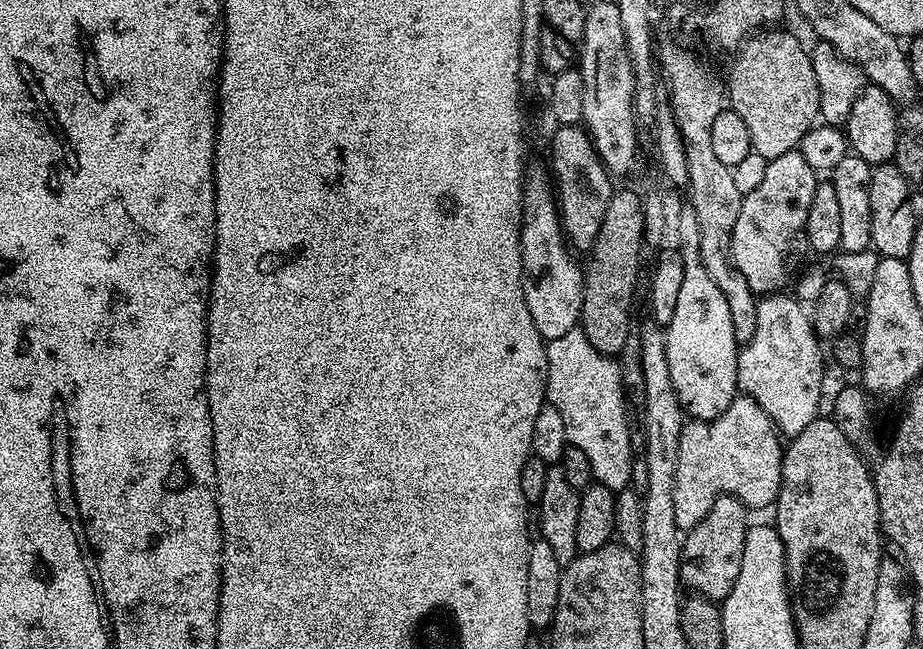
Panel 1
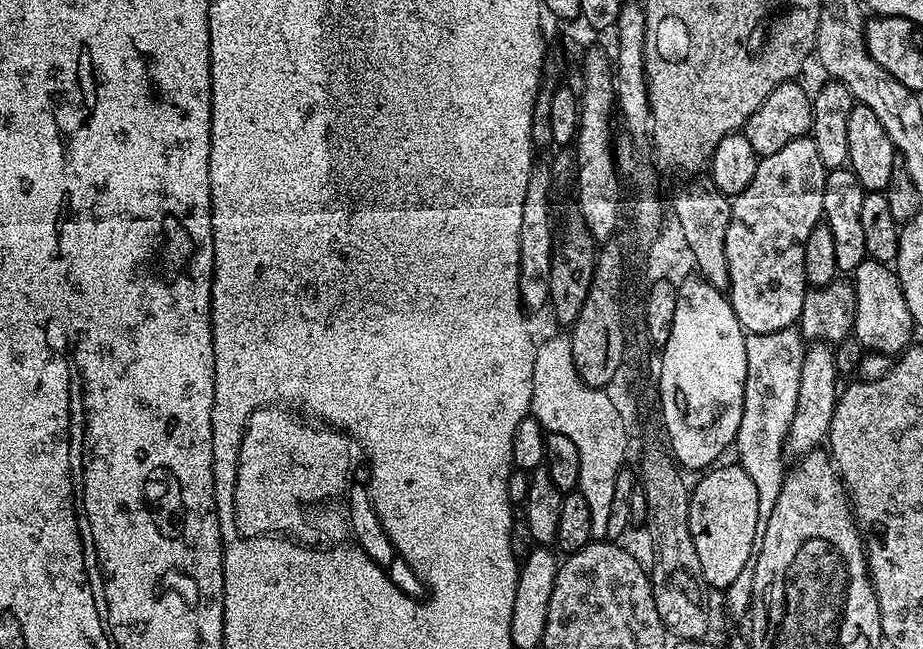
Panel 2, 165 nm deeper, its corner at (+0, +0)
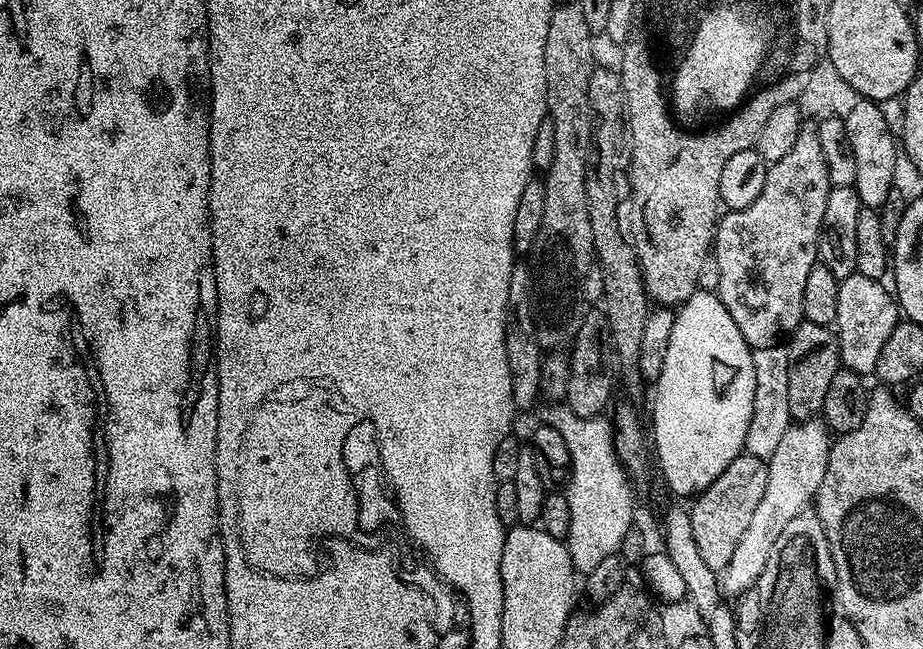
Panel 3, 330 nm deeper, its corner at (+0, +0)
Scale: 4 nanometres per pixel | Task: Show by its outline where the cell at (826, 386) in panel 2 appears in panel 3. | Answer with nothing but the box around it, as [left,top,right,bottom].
[722,419,830,597]

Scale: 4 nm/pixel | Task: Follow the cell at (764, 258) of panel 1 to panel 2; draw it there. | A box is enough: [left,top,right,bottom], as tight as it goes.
[726,135,825,334]

